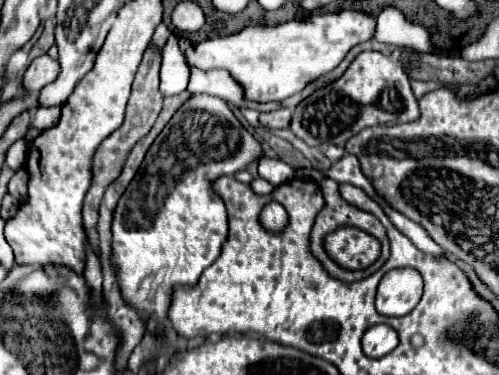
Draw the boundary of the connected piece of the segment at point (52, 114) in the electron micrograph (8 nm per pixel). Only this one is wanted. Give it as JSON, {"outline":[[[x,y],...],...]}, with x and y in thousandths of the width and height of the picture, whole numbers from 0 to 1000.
{"outline":[[[82,285],[82,291],[74,291],[74,301],[62,323],[62,339],[70,339],[74,349],[86,349],[86,344],[110,333],[118,323],[118,307],[122,307],[118,285]]]}

